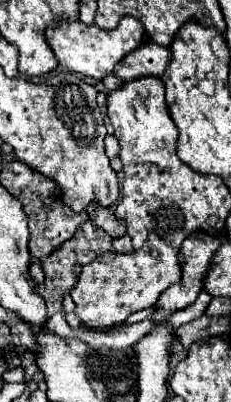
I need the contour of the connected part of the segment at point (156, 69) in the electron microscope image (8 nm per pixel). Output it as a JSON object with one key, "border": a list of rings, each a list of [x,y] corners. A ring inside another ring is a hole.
{"border":[[[149,41],[131,51],[127,57],[123,57],[121,63],[113,69],[113,75],[119,77],[121,81],[139,79],[145,75],[161,77],[167,63],[169,63],[169,49]]]}

